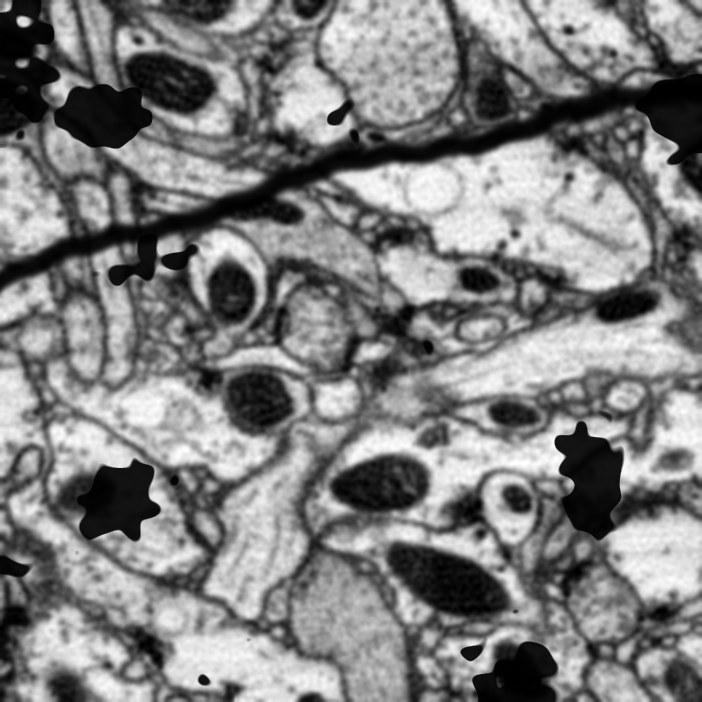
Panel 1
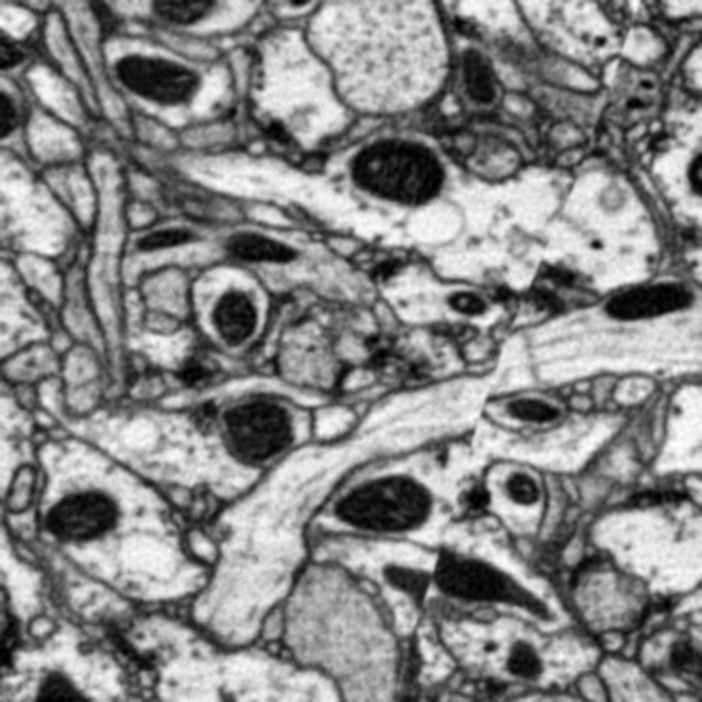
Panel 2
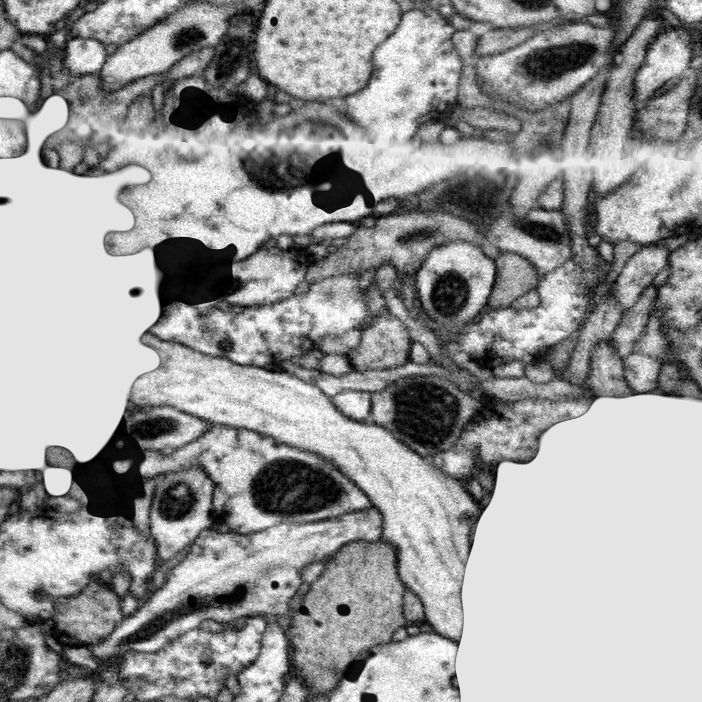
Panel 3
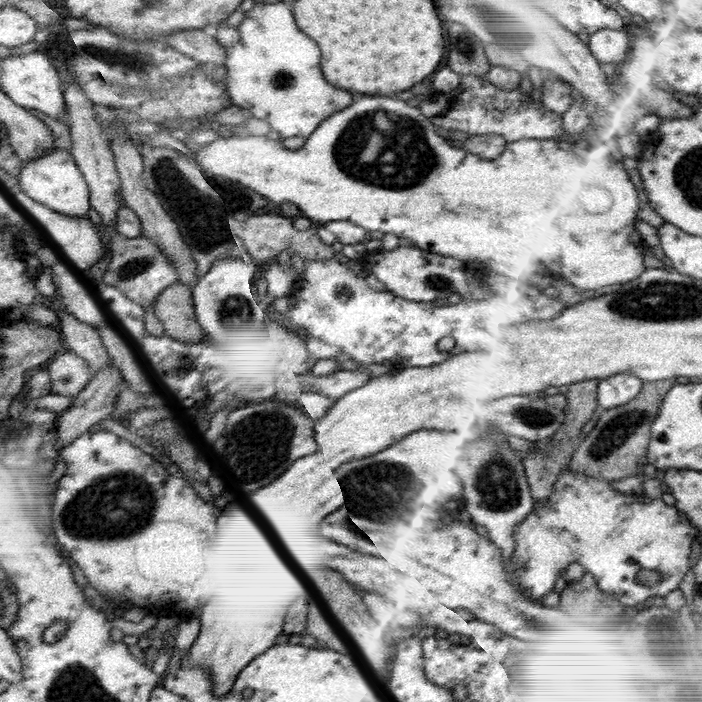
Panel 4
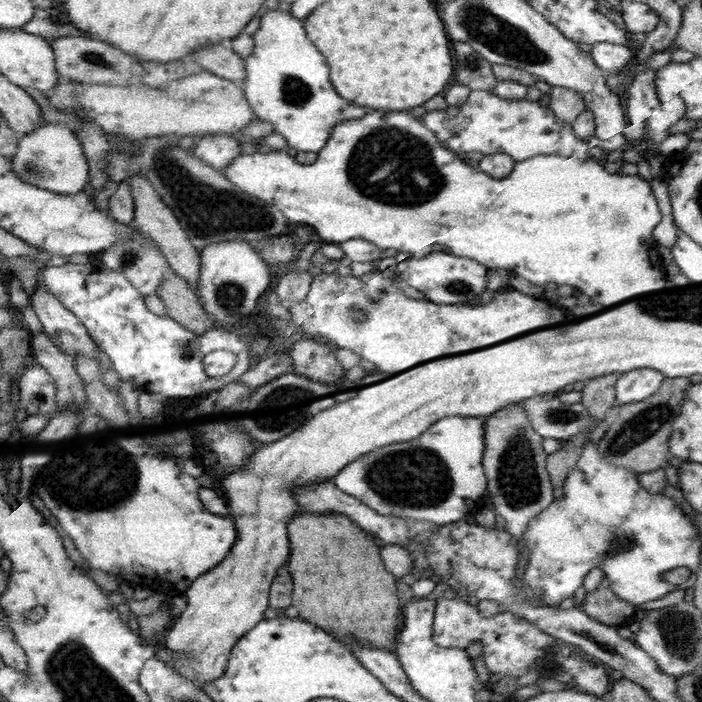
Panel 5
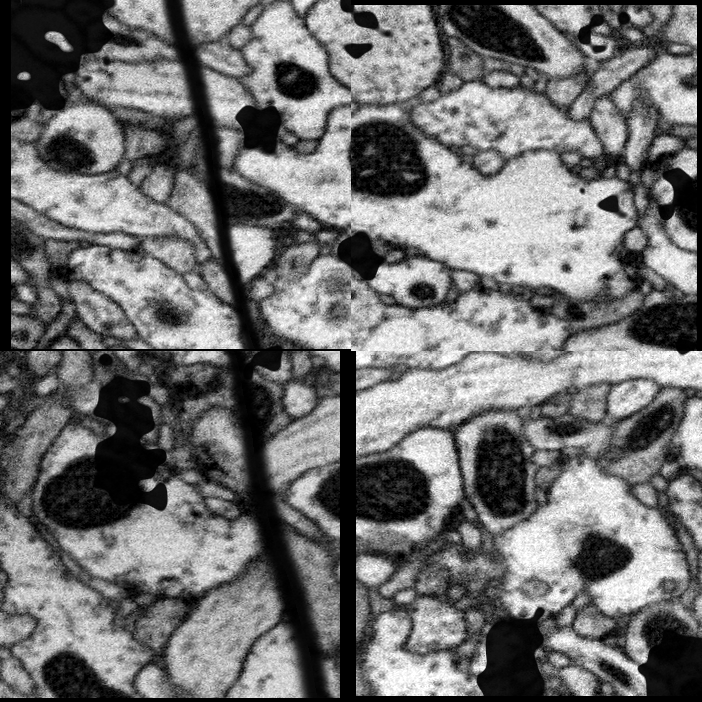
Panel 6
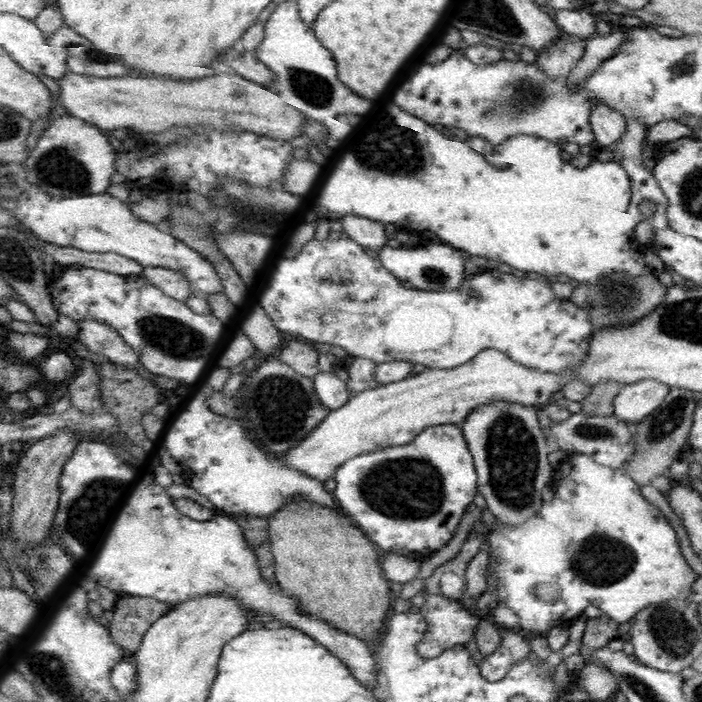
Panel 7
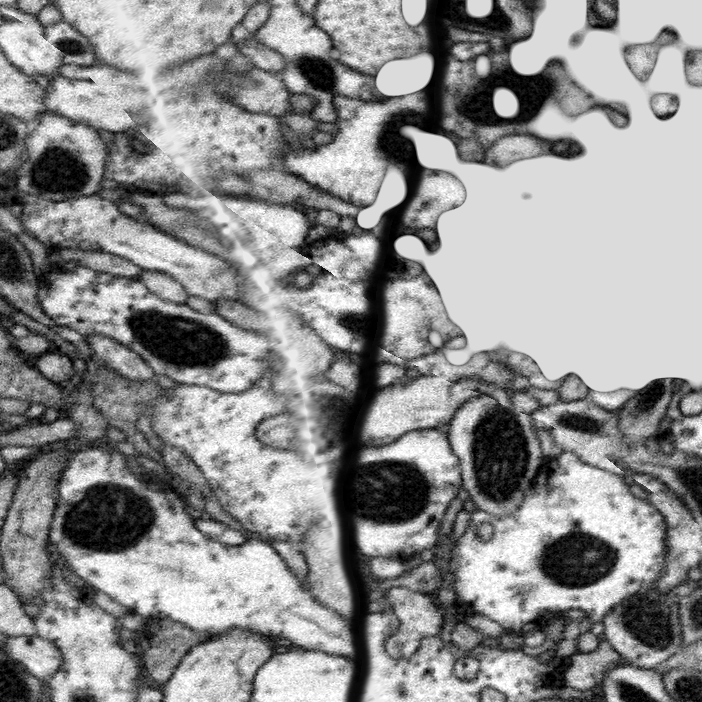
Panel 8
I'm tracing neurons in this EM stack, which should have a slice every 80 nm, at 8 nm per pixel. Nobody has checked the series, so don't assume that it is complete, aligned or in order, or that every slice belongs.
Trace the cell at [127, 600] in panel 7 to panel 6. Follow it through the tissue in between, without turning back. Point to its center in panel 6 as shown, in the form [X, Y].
[154, 629]

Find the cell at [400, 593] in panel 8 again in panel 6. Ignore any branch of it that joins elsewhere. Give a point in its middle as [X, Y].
[438, 627]

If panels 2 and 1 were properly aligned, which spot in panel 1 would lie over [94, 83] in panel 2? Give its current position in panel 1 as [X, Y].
[102, 78]

